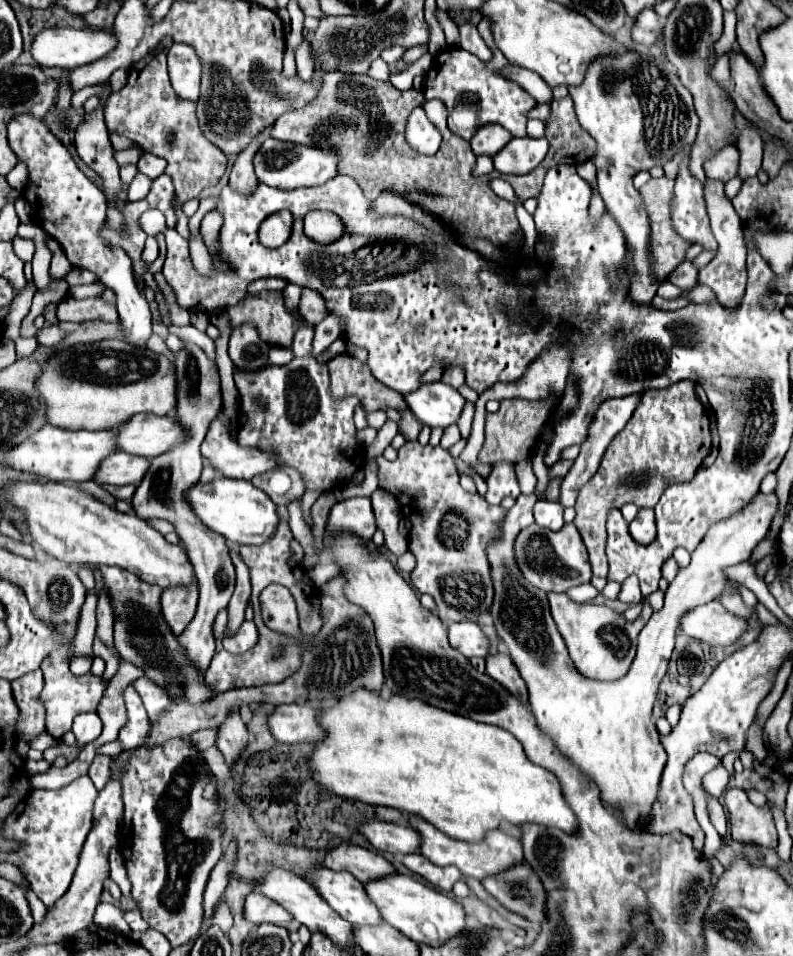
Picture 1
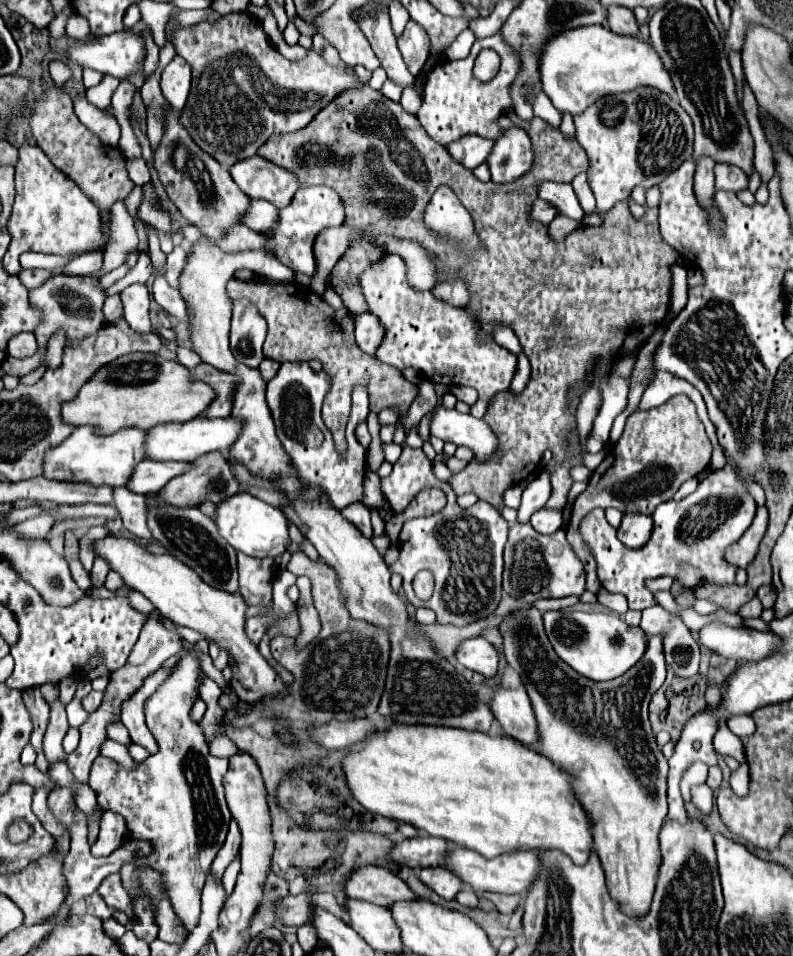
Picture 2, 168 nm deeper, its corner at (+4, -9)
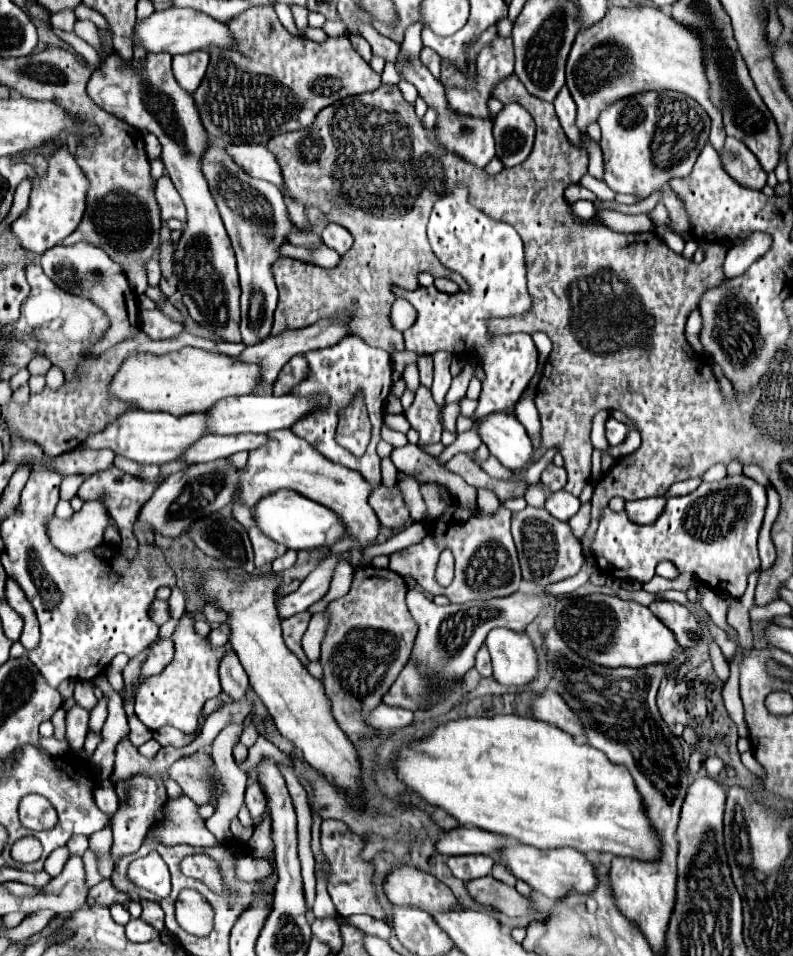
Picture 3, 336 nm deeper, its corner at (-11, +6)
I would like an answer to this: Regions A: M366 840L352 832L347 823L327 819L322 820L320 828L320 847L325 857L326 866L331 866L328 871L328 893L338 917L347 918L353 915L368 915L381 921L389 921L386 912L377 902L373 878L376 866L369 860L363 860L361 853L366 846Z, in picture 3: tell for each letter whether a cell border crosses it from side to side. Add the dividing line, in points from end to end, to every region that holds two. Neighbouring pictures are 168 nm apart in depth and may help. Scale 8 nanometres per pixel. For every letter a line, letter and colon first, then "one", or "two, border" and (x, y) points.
A: one

